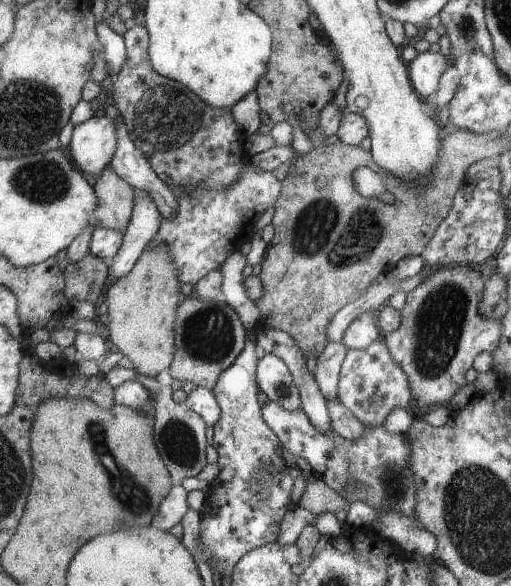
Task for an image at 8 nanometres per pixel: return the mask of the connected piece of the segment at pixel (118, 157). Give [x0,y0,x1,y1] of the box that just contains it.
[109,124,178,219]

